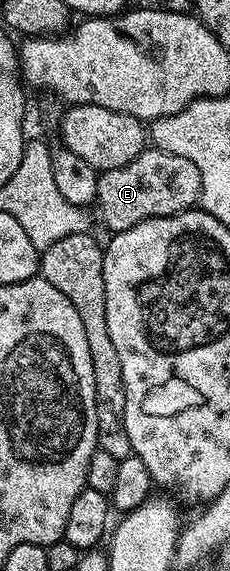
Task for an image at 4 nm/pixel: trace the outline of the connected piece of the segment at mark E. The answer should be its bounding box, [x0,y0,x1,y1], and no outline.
[96,146,200,233]

